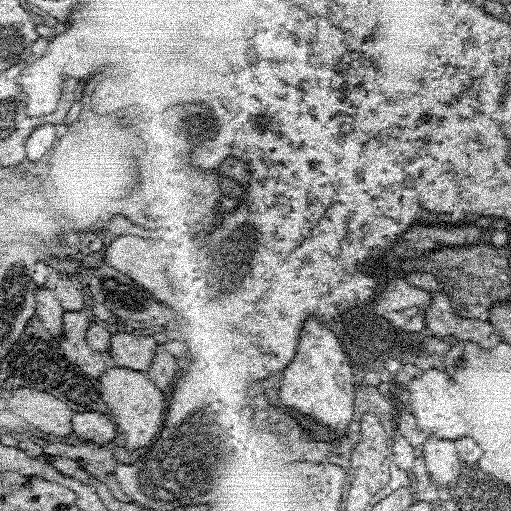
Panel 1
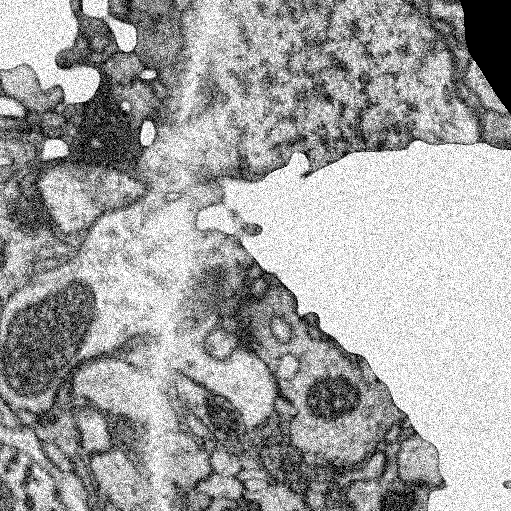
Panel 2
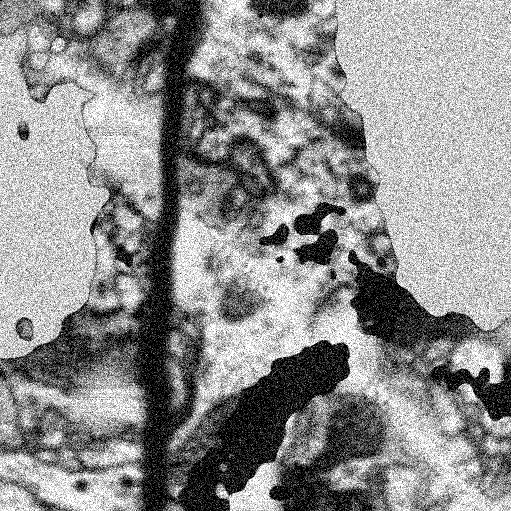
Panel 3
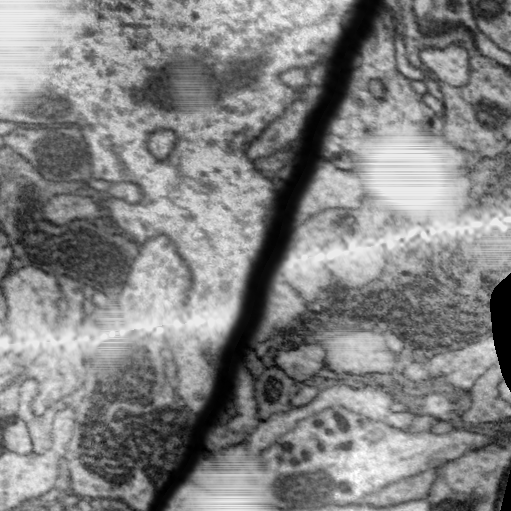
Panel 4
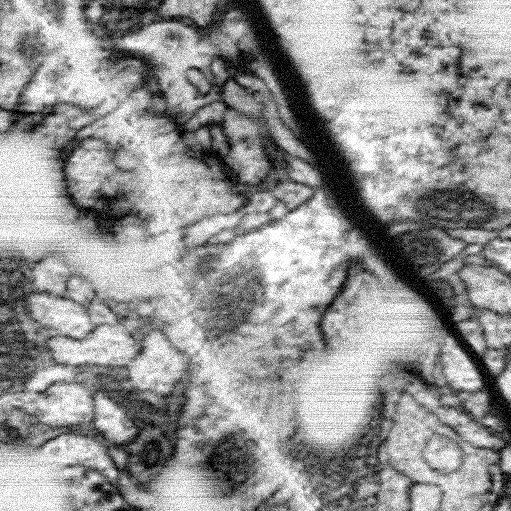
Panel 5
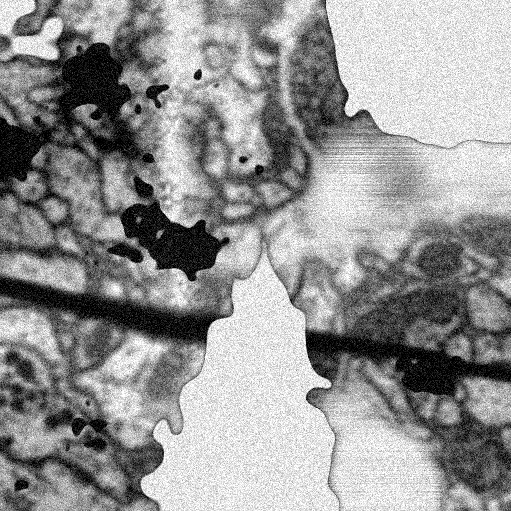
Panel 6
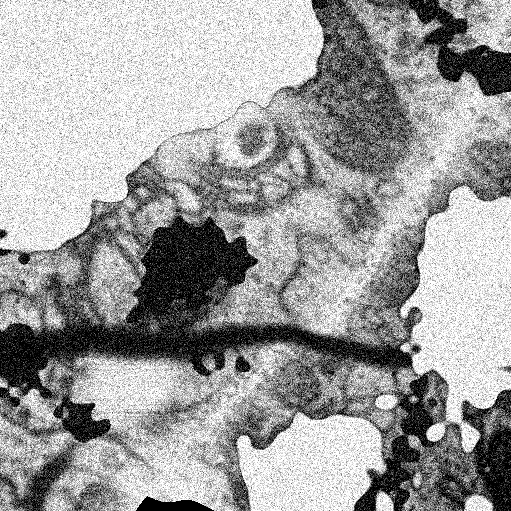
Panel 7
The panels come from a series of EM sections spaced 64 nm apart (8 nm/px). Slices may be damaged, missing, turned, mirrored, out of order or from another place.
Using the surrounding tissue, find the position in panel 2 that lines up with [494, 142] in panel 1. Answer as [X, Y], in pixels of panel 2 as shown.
[277, 11]

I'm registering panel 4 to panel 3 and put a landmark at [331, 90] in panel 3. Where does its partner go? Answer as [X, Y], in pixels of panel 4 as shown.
[199, 47]

